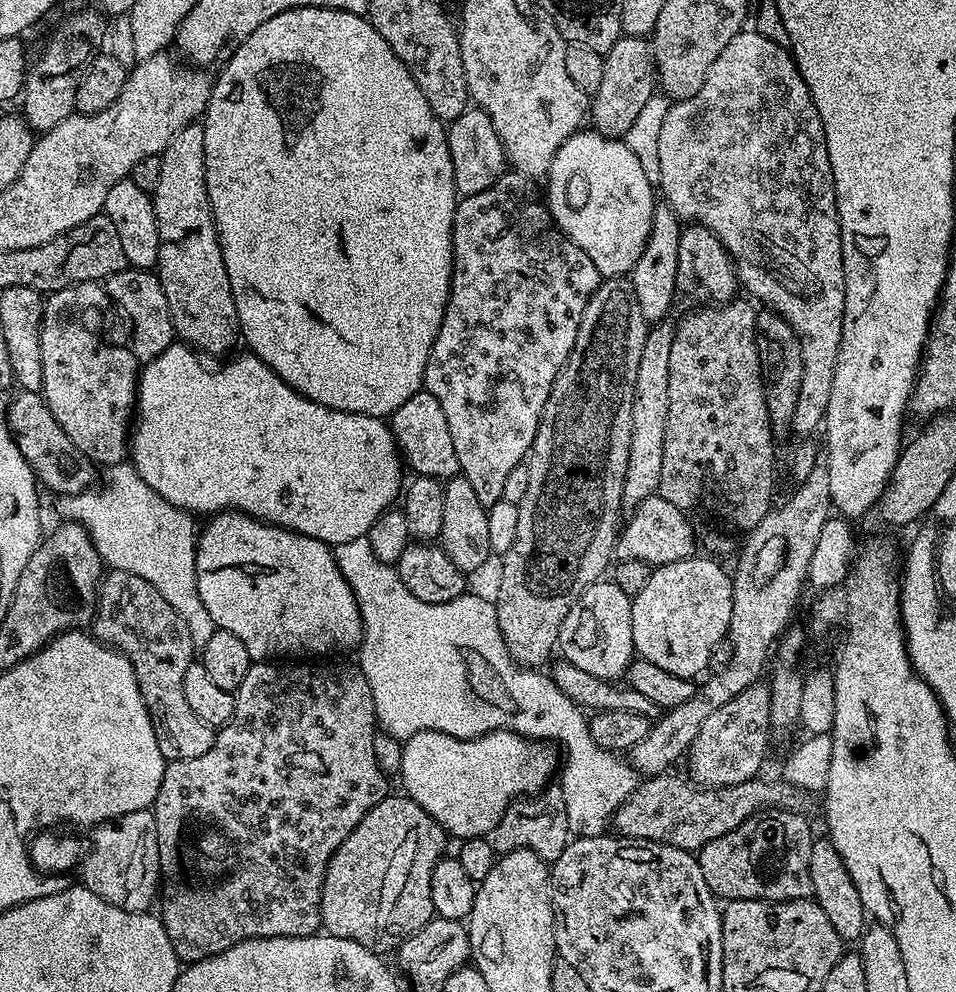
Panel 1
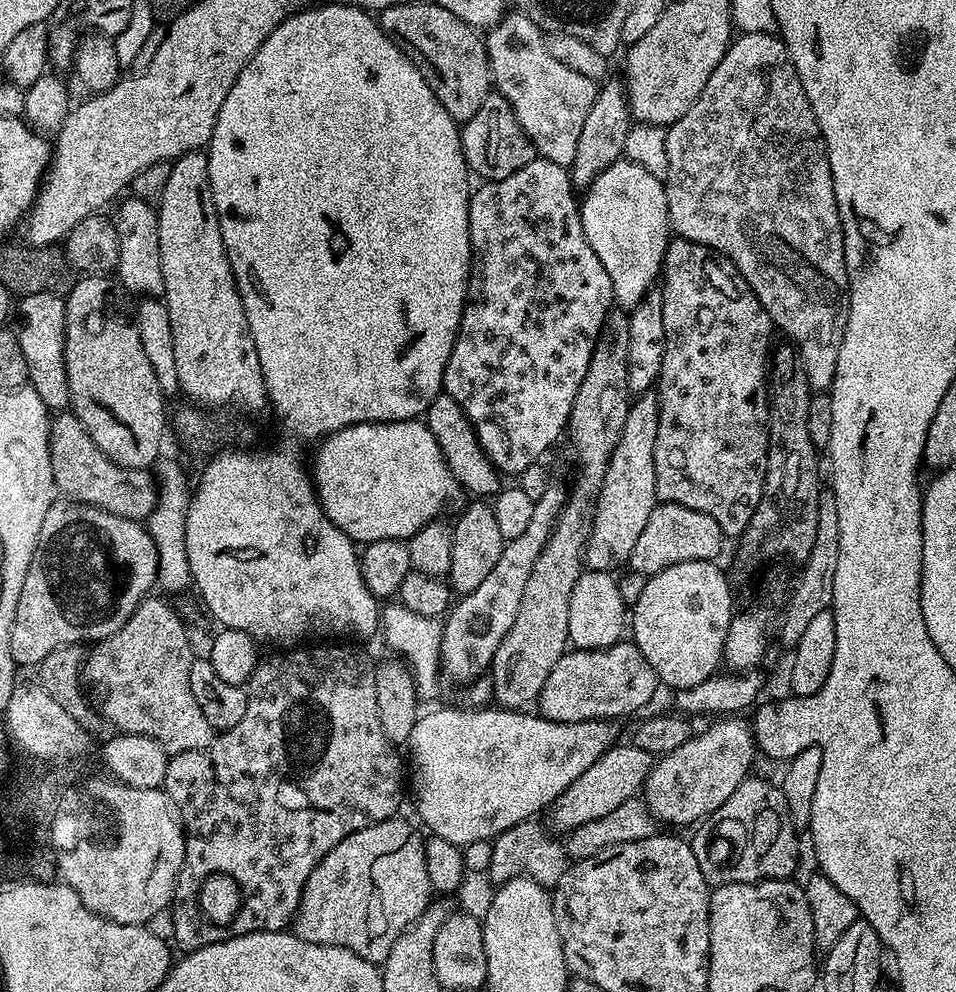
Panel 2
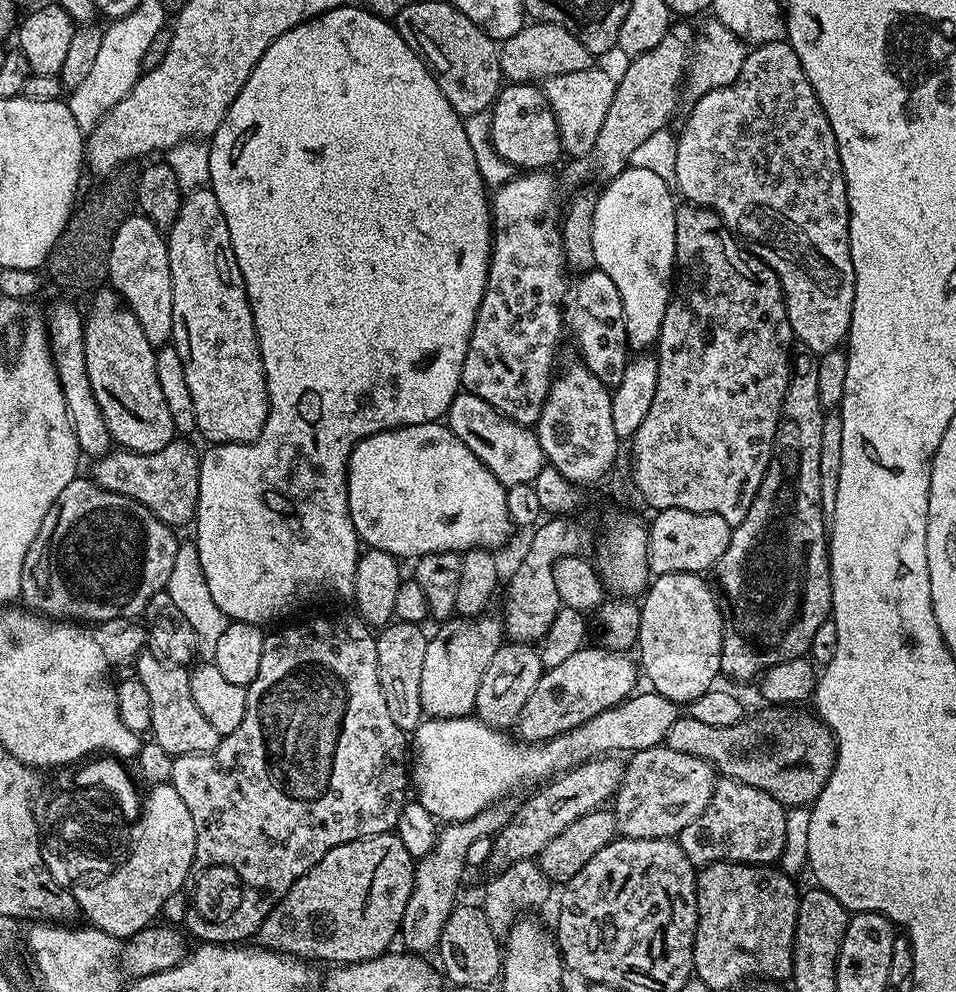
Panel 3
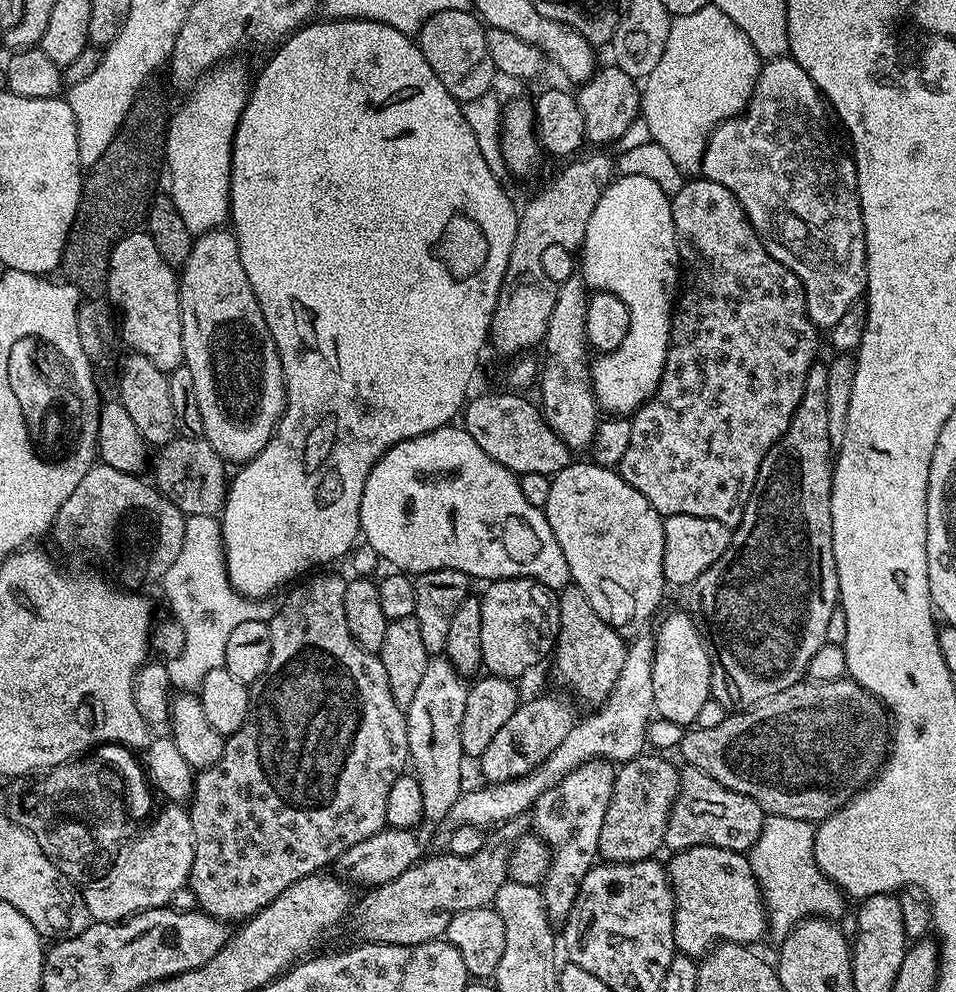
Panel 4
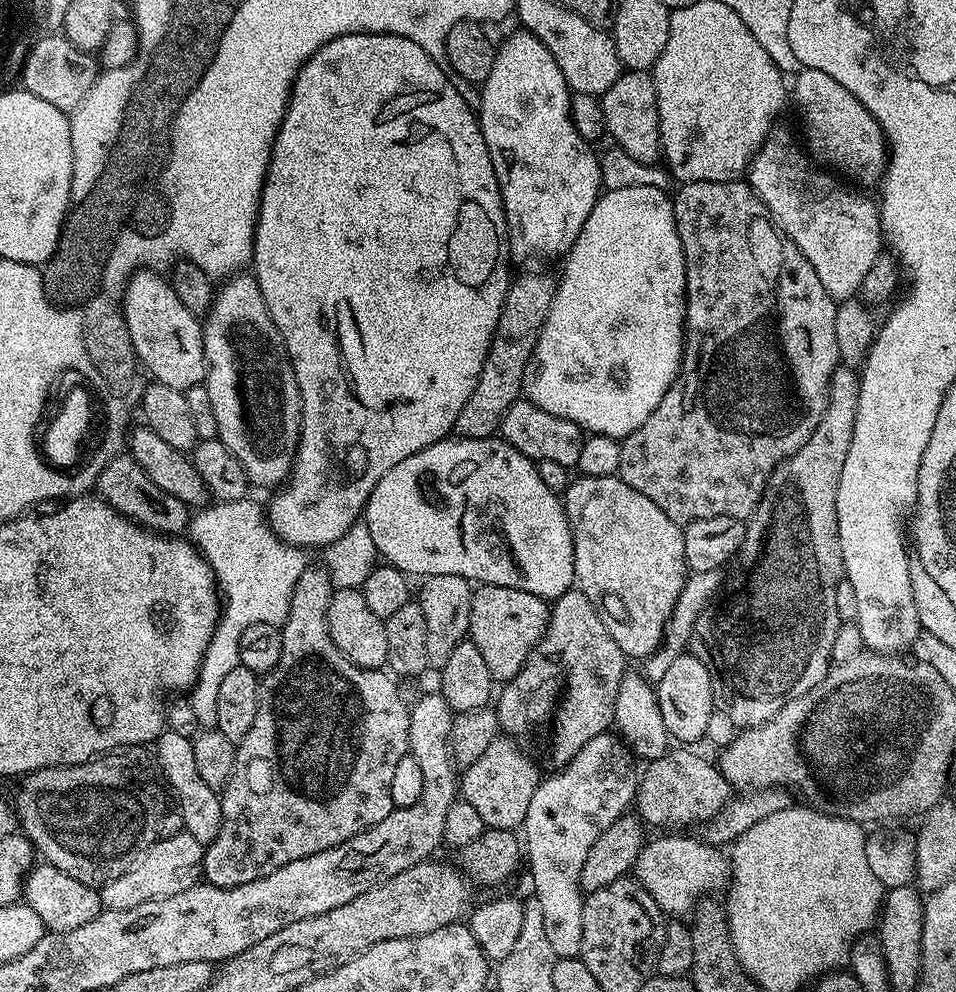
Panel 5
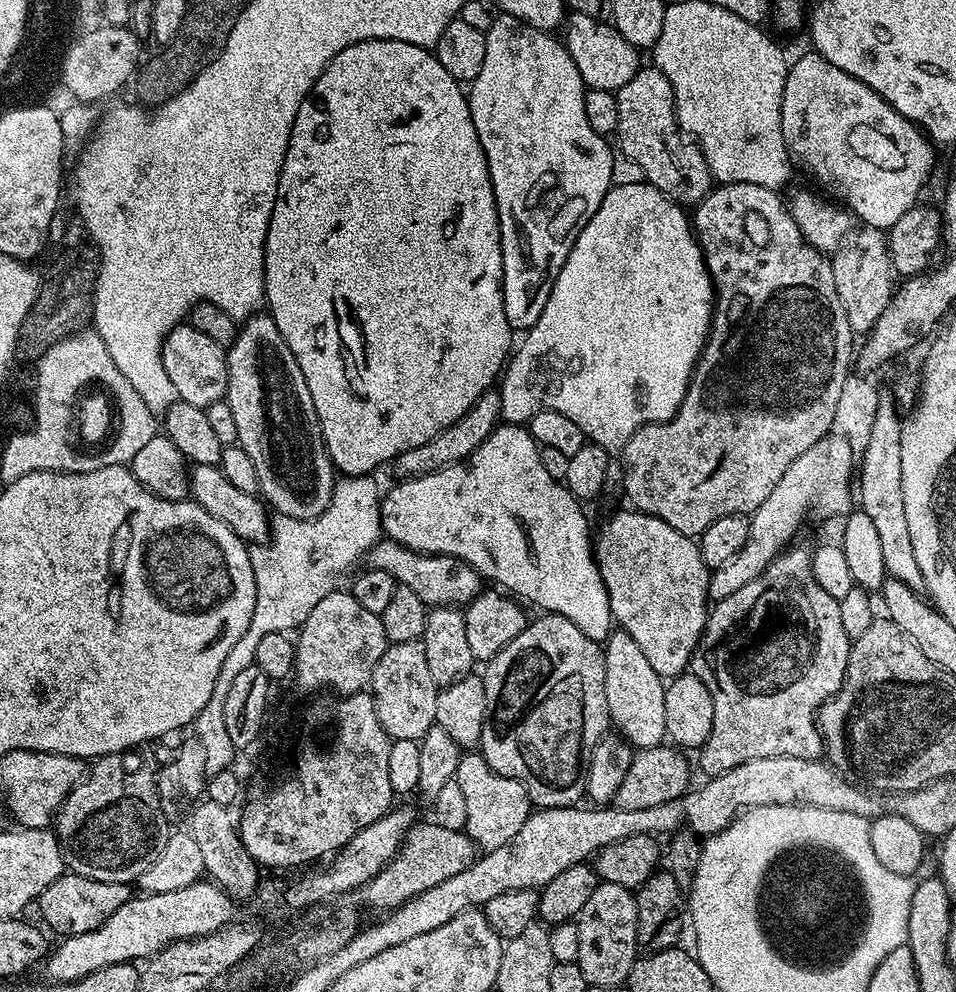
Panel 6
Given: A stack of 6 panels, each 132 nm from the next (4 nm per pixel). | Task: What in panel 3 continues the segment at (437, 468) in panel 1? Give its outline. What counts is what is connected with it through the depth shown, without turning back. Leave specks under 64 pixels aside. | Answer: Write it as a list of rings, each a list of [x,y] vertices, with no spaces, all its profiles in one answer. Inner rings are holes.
[[[459,391],[450,402],[446,417],[448,429],[470,448],[476,457],[502,482],[505,488],[519,484],[531,484],[536,481],[538,474],[546,466],[544,451],[538,442],[535,431],[524,424],[516,424],[507,420],[490,402],[482,402],[474,394]]]

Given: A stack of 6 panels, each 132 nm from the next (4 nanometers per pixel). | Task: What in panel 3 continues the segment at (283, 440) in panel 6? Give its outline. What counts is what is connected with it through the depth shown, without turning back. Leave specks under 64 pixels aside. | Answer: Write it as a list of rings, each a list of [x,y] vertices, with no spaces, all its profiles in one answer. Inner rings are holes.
[[[205,186],[189,191],[180,201],[178,218],[172,228],[167,229],[168,257],[170,258],[170,278],[174,290],[174,326],[172,340],[178,350],[178,358],[182,358],[182,367],[186,369],[186,382],[190,385],[190,398],[194,398],[194,414],[196,415],[196,432],[204,435],[212,444],[250,444],[262,434],[262,426],[268,417],[268,383],[264,373],[264,363],[260,357],[260,347],[256,337],[256,327],[252,317],[252,307],[244,289],[244,279],[238,270],[238,262],[234,258],[234,246],[230,246],[230,230],[226,230],[226,218],[222,218],[222,206],[218,206],[218,198],[214,198],[211,187]]]

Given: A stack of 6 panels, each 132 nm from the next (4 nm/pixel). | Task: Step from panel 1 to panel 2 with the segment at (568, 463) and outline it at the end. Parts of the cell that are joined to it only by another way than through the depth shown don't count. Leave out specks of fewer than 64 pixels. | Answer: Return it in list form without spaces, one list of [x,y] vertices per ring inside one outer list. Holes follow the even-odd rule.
[[[609,311],[604,329],[596,340],[594,354],[590,366],[586,370],[586,378],[582,378],[578,394],[574,398],[574,406],[570,410],[566,440],[572,443],[572,456],[576,459],[576,481],[570,484],[568,500],[560,512],[556,524],[552,527],[544,549],[534,562],[534,570],[530,570],[530,578],[526,581],[526,590],[522,593],[522,606],[518,606],[518,618],[514,618],[514,626],[502,638],[498,650],[492,659],[490,669],[490,692],[495,703],[502,708],[524,710],[528,703],[535,701],[540,695],[542,686],[546,686],[546,678],[550,678],[550,670],[558,663],[569,647],[568,627],[570,626],[570,594],[574,590],[574,582],[578,582],[580,573],[585,567],[584,545],[592,529],[592,517],[596,514],[596,499],[602,490],[602,478],[606,478],[606,466],[612,457],[614,446],[618,446],[618,438],[622,434],[622,426],[626,422],[626,414],[630,403],[628,391],[628,355],[630,354],[630,334],[628,318],[623,311]]]

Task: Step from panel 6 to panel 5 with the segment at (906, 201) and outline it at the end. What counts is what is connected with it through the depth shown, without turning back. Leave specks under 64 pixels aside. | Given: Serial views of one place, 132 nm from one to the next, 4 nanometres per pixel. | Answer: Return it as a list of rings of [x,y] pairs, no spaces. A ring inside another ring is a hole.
[[[801,69],[794,80],[796,82],[794,90],[792,86],[792,98],[794,96],[797,106],[802,109],[809,153],[821,163],[833,163],[838,168],[836,170],[843,175],[848,174],[866,184],[875,185],[883,177],[888,153],[887,140],[877,120],[844,86],[838,85],[834,78],[823,73],[822,70]]]

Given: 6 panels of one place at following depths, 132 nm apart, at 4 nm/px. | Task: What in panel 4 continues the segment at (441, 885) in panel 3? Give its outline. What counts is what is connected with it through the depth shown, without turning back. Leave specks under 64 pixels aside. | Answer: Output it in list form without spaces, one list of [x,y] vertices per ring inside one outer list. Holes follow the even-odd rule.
[[[640,634],[628,644],[626,650],[626,662],[622,662],[622,671],[618,674],[618,682],[614,682],[614,690],[610,690],[610,694],[606,698],[606,702],[599,705],[590,716],[584,720],[581,719],[570,730],[570,734],[566,734],[565,740],[558,745],[558,750],[554,750],[554,754],[550,754],[550,758],[546,758],[539,764],[535,770],[525,776],[520,776],[517,780],[507,780],[502,784],[493,784],[484,786],[488,788],[476,788],[473,792],[468,790],[461,791],[458,802],[454,802],[454,806],[450,806],[450,814],[448,815],[446,824],[449,829],[455,830],[462,826],[478,826],[487,829],[488,824],[499,826],[507,824],[509,820],[513,820],[515,816],[525,815],[535,804],[536,799],[542,794],[546,794],[546,790],[550,790],[558,782],[562,782],[562,778],[566,778],[566,774],[573,772],[578,766],[588,764],[592,760],[607,760],[621,765],[632,760],[634,757],[641,755],[645,751],[646,741],[648,738],[648,726],[654,719],[656,707],[654,706],[654,654],[656,653],[656,638],[652,634]]]

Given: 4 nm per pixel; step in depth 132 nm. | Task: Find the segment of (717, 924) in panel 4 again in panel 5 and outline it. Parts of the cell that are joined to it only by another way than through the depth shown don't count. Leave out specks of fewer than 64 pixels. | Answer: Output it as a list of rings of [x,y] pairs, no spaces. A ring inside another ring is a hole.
[[[660,836],[657,840],[649,839],[636,858],[634,879],[644,887],[646,894],[650,894],[650,898],[654,898],[665,917],[684,918],[696,907],[697,900],[723,893],[727,889],[730,883],[730,860],[725,853],[723,856],[720,852],[723,851],[719,847],[700,838],[695,840],[692,836]]]

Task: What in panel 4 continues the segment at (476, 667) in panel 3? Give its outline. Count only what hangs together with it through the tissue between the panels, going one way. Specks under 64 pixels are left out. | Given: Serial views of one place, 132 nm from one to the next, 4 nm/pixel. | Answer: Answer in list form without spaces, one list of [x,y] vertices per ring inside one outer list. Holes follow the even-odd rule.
[[[447,658],[429,659],[414,700],[406,708],[408,717],[408,758],[416,781],[422,786],[422,806],[427,823],[443,825],[450,806],[458,802],[460,779],[466,763],[462,750],[462,714],[466,711],[469,685]]]

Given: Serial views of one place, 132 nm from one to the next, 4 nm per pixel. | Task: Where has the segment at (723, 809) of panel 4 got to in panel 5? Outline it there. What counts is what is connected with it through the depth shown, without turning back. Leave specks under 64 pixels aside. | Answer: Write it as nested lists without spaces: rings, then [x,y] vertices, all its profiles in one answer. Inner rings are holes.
[[[668,750],[664,756],[658,757],[647,765],[639,773],[638,783],[636,785],[636,798],[634,801],[635,811],[638,813],[639,819],[645,825],[651,824],[696,824],[713,820],[718,813],[724,809],[725,804],[730,799],[730,785],[728,779],[720,773],[719,767],[715,763],[712,764],[704,756],[692,752],[696,750],[680,750],[684,752],[674,752]]]

